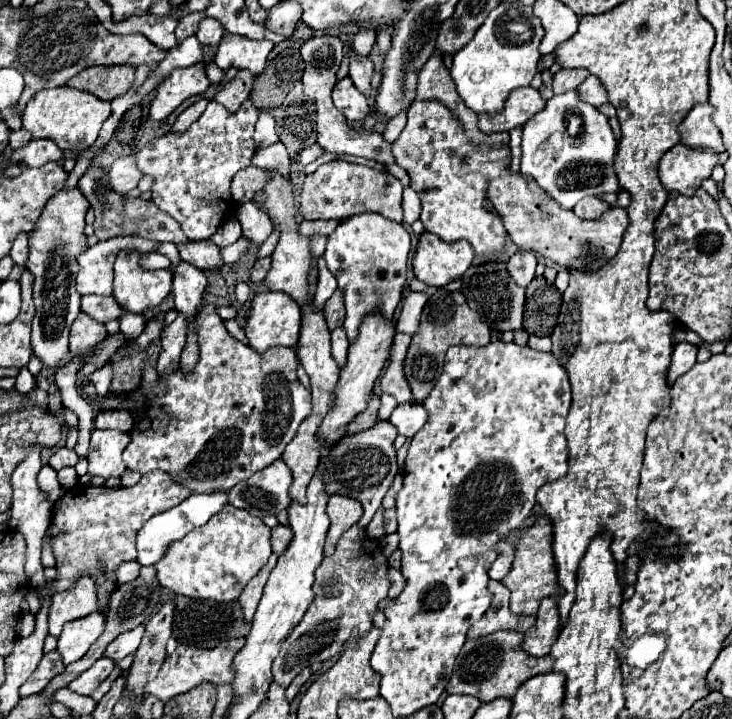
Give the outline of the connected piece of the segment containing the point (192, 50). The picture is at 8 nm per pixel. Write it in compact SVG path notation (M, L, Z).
M194 35L188 37L188 39L184 39L178 47L174 47L174 49L168 51L166 59L162 63L158 63L156 69L152 69L152 73L148 75L148 79L140 87L140 95L146 97L162 79L166 79L170 75L170 71L174 67L188 67L188 65L198 63L202 59L204 59L204 55L202 55L202 45L198 43L198 39Z

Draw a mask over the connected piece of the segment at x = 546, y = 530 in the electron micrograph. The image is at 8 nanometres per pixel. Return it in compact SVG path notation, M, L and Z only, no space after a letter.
M540 517L532 527L522 531L522 537L516 543L516 557L512 563L510 573L502 581L512 597L510 597L510 611L512 613L526 613L534 615L540 607L540 601L546 597L560 597L564 589L558 585L558 573L556 573L556 561L552 555L552 523L548 517Z

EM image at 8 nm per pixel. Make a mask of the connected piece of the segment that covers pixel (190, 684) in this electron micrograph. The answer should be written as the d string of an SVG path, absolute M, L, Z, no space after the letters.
M230 639L230 641L222 641L218 647L214 649L200 649L200 647L186 647L186 645L178 645L176 651L172 655L166 657L166 661L160 667L160 673L154 681L150 681L150 685L146 685L146 695L156 695L160 697L164 703L170 701L172 697L186 693L190 689L194 689L200 683L212 683L212 685L224 685L224 683L232 683L234 679L234 671L232 671L232 661L236 657L236 653L242 649L244 639Z

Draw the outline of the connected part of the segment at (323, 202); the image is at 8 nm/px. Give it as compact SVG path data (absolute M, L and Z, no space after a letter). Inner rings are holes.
M336 159L332 163L320 165L314 173L306 175L300 195L300 207L304 219L342 221L346 215L376 211L386 219L402 223L402 189L404 189L402 183L390 173L348 163L344 159Z

